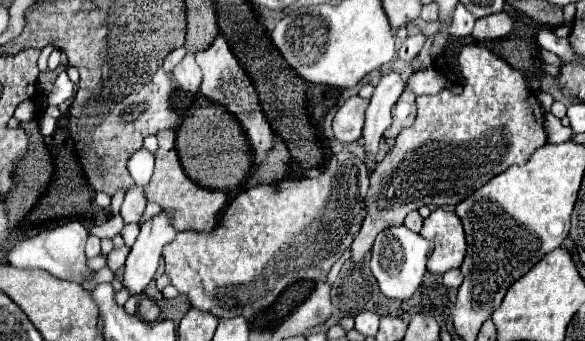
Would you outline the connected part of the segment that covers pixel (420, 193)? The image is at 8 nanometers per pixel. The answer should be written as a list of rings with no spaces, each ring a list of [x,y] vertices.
[[[477,43],[463,48],[458,58],[458,65],[463,74],[463,91],[454,94],[444,89],[435,96],[417,96],[417,118],[405,128],[395,146],[385,154],[385,158],[377,164],[371,174],[371,186],[367,192],[367,218],[361,226],[361,232],[351,244],[351,260],[363,262],[373,246],[373,238],[389,226],[401,226],[405,216],[411,210],[419,210],[425,206],[455,206],[465,200],[471,192],[487,184],[493,176],[505,172],[509,166],[523,166],[531,154],[547,142],[547,134],[543,128],[545,110],[541,108],[534,92],[527,86],[527,80],[519,70],[509,66],[503,58],[499,58],[491,48]]]

